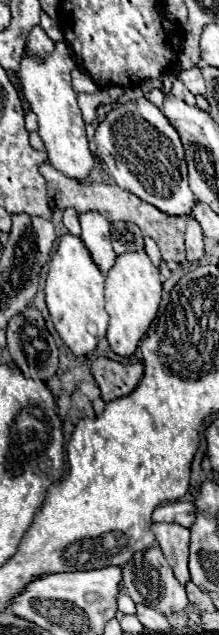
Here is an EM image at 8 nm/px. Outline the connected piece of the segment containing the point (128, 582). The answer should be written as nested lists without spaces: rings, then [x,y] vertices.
[[[147,548],[143,552],[133,554],[133,558],[123,566],[123,588],[135,604],[147,604],[163,614],[179,612],[189,604],[185,586],[171,572],[171,566],[167,564],[161,548]]]

